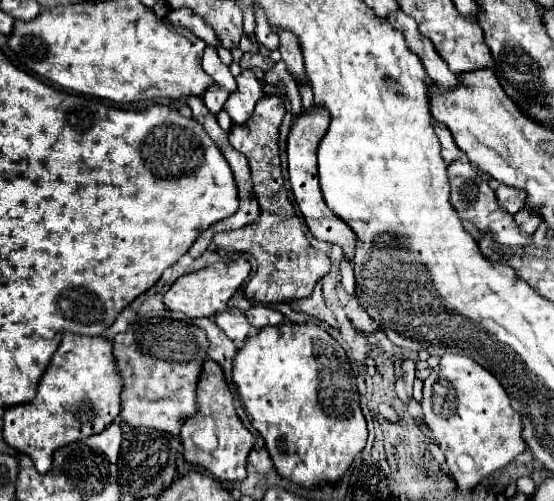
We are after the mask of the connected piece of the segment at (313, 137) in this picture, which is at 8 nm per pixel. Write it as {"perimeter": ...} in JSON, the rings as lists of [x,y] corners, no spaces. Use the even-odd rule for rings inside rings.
{"perimeter":[[[313,107],[313,111],[301,113],[299,117],[295,117],[289,139],[287,139],[287,157],[289,157],[289,181],[291,181],[291,189],[295,195],[295,201],[301,207],[301,213],[305,217],[305,223],[309,227],[309,231],[313,233],[313,237],[317,237],[319,241],[327,241],[331,245],[339,245],[343,259],[353,263],[355,257],[355,233],[351,231],[351,227],[347,227],[347,223],[343,223],[343,219],[339,219],[325,203],[323,203],[323,195],[319,189],[319,175],[317,175],[317,145],[323,139],[323,135],[327,133],[329,127],[329,115],[323,109]]]}

